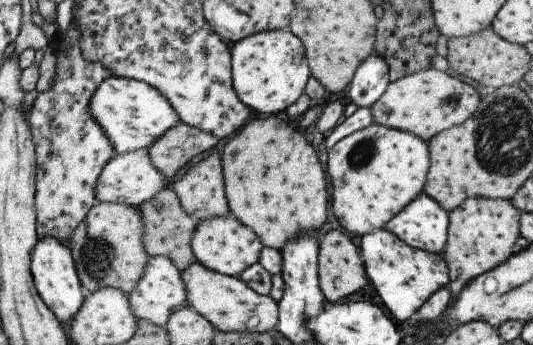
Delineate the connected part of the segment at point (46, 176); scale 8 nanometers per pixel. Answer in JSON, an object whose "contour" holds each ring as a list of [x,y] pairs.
{"contour":[[[71,18],[64,40],[67,42],[65,51],[62,51],[59,43],[60,36],[57,35],[55,51],[58,55],[56,60],[52,85],[47,91],[38,93],[32,105],[26,110],[26,122],[30,127],[30,134],[34,145],[34,158],[36,163],[35,185],[34,185],[34,208],[36,215],[35,229],[39,238],[55,238],[60,242],[67,242],[72,231],[83,221],[89,208],[94,205],[94,182],[97,182],[102,167],[115,155],[107,136],[103,135],[98,123],[95,123],[88,114],[88,103],[92,91],[110,73],[97,62],[83,59],[78,46],[78,31]]]}

